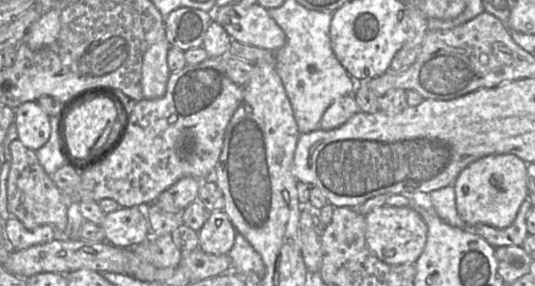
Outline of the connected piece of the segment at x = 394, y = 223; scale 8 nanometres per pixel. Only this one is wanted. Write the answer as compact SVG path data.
M383 205L365 215L365 220L367 245L379 260L396 266L415 264L426 245L427 225L414 208Z

